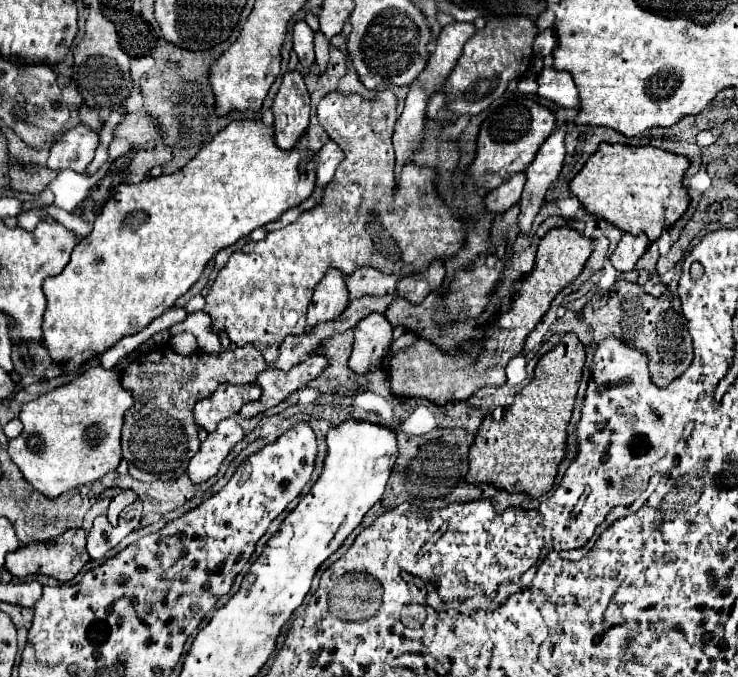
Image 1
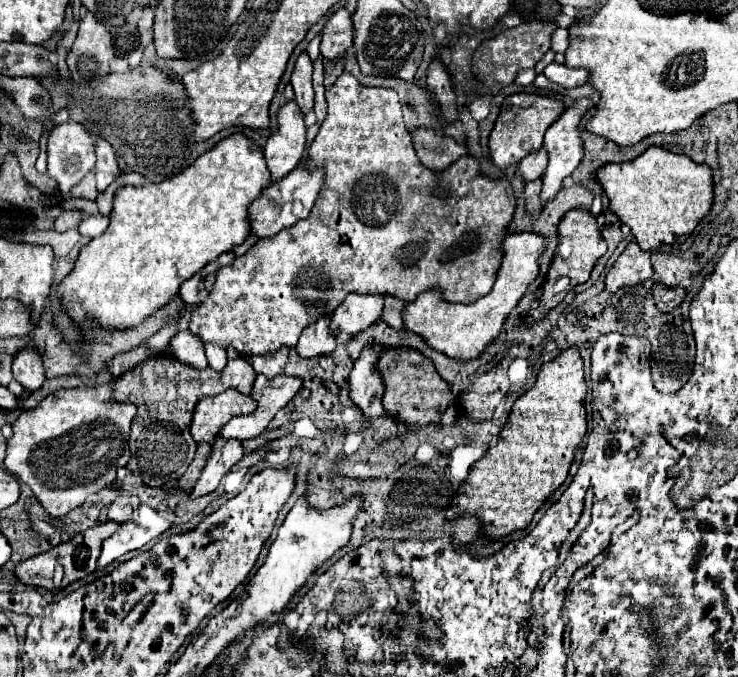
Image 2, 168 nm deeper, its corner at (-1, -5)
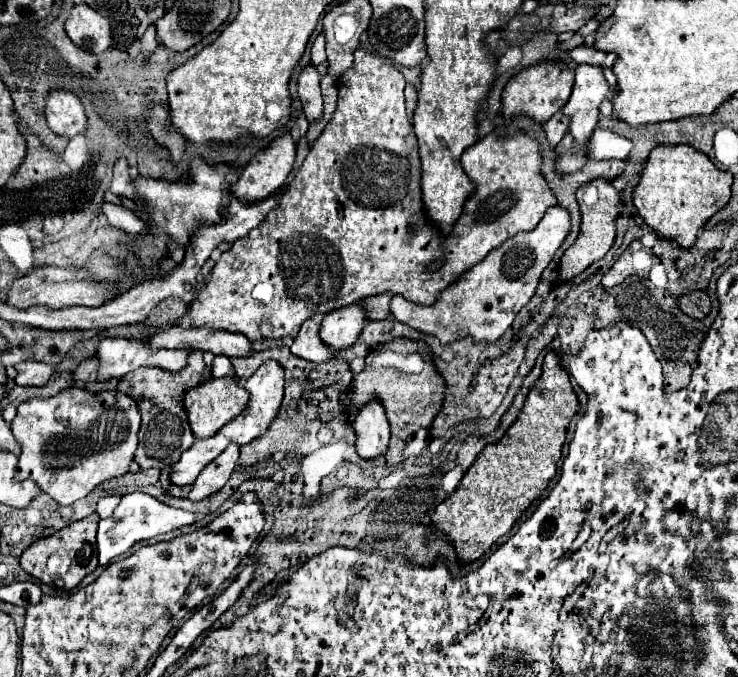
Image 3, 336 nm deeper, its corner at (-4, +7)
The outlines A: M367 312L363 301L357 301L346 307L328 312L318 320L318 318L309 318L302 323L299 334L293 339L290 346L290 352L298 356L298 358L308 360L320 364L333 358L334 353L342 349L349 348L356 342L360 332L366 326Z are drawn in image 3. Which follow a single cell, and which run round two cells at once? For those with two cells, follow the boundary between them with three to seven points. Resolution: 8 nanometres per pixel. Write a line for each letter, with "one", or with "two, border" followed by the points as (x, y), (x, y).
A: two, border (320, 320), (319, 337), (335, 352)

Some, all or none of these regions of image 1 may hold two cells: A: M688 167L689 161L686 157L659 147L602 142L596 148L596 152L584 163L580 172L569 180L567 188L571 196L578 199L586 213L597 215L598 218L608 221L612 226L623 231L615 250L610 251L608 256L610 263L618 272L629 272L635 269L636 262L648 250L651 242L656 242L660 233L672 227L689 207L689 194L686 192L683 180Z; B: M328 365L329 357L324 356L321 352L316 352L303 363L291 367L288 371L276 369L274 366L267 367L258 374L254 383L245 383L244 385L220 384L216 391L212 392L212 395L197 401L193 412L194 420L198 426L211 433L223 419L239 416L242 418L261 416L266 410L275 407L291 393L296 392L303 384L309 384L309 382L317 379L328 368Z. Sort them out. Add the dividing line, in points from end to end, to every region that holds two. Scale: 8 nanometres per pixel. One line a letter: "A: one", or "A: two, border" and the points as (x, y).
A: two, border (623, 232), (638, 234), (641, 231), (651, 241)
B: two, border (254, 382), (261, 388), (261, 395), (255, 400), (246, 402), (239, 409), (239, 415)

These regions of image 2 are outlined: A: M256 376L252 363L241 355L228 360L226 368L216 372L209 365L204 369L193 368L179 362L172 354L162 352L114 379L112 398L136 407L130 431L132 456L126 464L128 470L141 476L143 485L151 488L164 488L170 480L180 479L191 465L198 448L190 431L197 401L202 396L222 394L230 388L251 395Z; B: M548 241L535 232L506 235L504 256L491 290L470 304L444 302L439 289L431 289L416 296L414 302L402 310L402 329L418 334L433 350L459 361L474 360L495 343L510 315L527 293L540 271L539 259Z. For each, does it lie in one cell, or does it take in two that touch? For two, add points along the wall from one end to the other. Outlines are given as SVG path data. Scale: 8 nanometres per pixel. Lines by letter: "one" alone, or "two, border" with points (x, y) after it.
A: one
B: one

